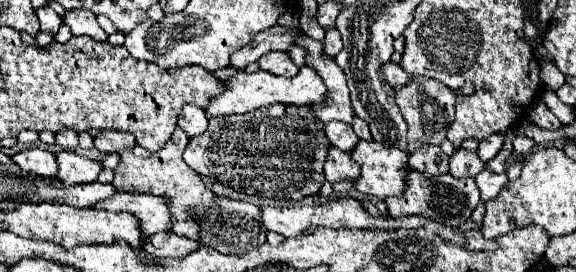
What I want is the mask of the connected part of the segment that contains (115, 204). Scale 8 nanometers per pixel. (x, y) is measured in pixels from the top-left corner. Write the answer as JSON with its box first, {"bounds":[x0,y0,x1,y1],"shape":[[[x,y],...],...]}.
{"bounds":[94,194,172,242],"shape":[[[116,194],[108,200],[100,200],[100,204],[94,204],[96,210],[108,210],[108,212],[130,212],[140,220],[140,230],[144,236],[144,242],[156,234],[156,232],[168,232],[172,226],[172,214],[168,208],[168,200],[162,196],[152,194]]]}

